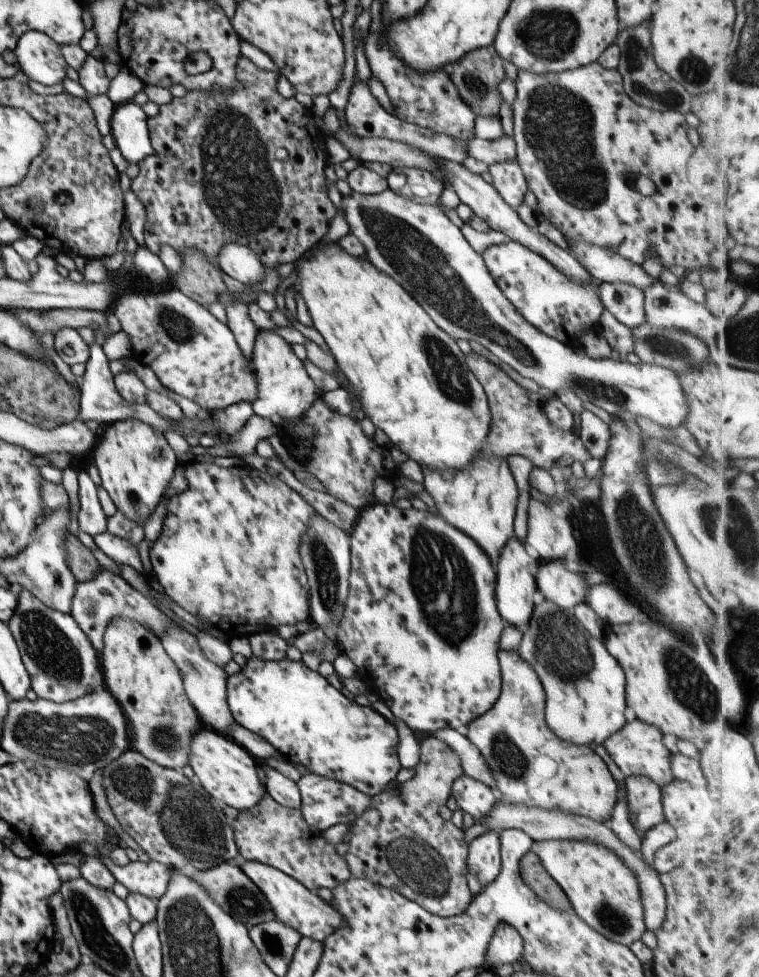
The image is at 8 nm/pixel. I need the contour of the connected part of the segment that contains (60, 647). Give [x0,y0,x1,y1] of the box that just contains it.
[8,590,105,703]

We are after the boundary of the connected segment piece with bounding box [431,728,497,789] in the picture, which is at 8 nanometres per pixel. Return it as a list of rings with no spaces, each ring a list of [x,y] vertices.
[[[451,728],[436,731],[431,736],[443,740],[452,747],[452,750],[458,753],[458,756],[461,758],[464,774],[475,778],[477,781],[486,783],[490,788],[494,789],[497,785],[494,773],[480,750],[468,740],[468,737]]]

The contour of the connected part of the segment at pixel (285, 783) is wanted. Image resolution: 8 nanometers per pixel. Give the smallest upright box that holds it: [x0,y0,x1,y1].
[257,760,301,808]

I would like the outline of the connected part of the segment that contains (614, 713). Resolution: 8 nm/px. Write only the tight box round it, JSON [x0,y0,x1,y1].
[518,591,627,745]

